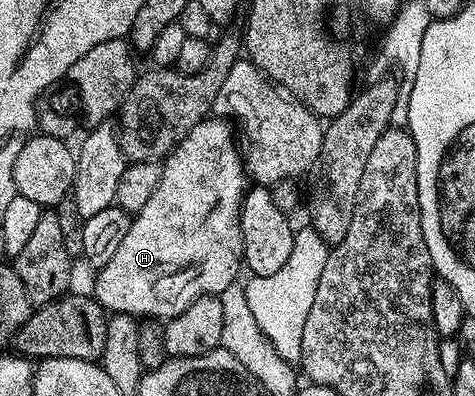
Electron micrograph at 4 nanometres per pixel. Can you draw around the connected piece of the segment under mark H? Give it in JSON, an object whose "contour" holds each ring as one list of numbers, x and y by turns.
{"contour":[[220,117,200,120,182,141,168,152,160,169,160,180,146,205,129,222,122,245,109,263,99,268,94,279,94,299,105,312,140,315,177,315,199,295,217,297,237,282,236,266,242,263,240,250,240,204,246,194,246,172,241,152,236,152,231,122]]}

